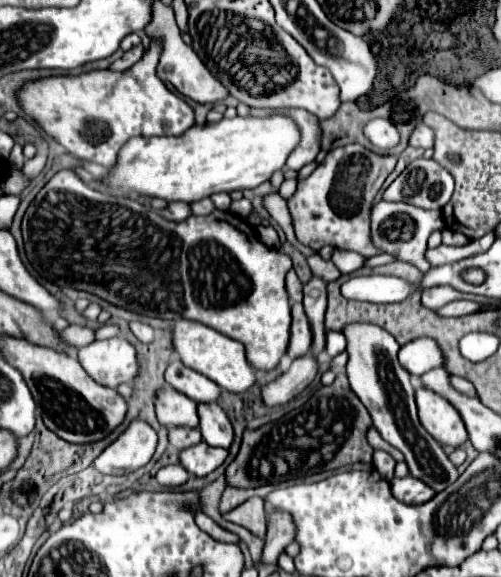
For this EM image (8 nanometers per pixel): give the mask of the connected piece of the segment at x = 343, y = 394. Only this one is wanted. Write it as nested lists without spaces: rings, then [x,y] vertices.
[[[340,372],[334,384],[316,390],[304,406],[256,430],[246,428],[240,452],[226,468],[226,484],[234,488],[256,488],[320,470],[334,470],[352,462],[372,462],[372,448],[366,442],[368,426],[370,414],[358,396],[354,396],[346,374]]]

